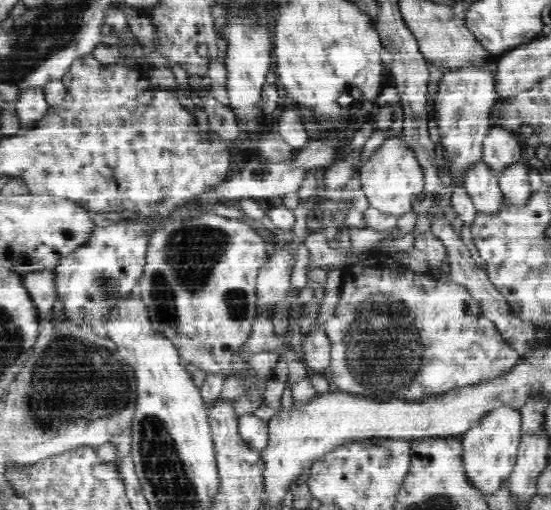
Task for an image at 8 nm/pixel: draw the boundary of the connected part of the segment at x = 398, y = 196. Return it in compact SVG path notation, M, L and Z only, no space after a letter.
M398 136L387 138L356 175L360 178L359 192L366 195L369 207L395 218L416 209L419 199L424 195L425 177L420 162Z

